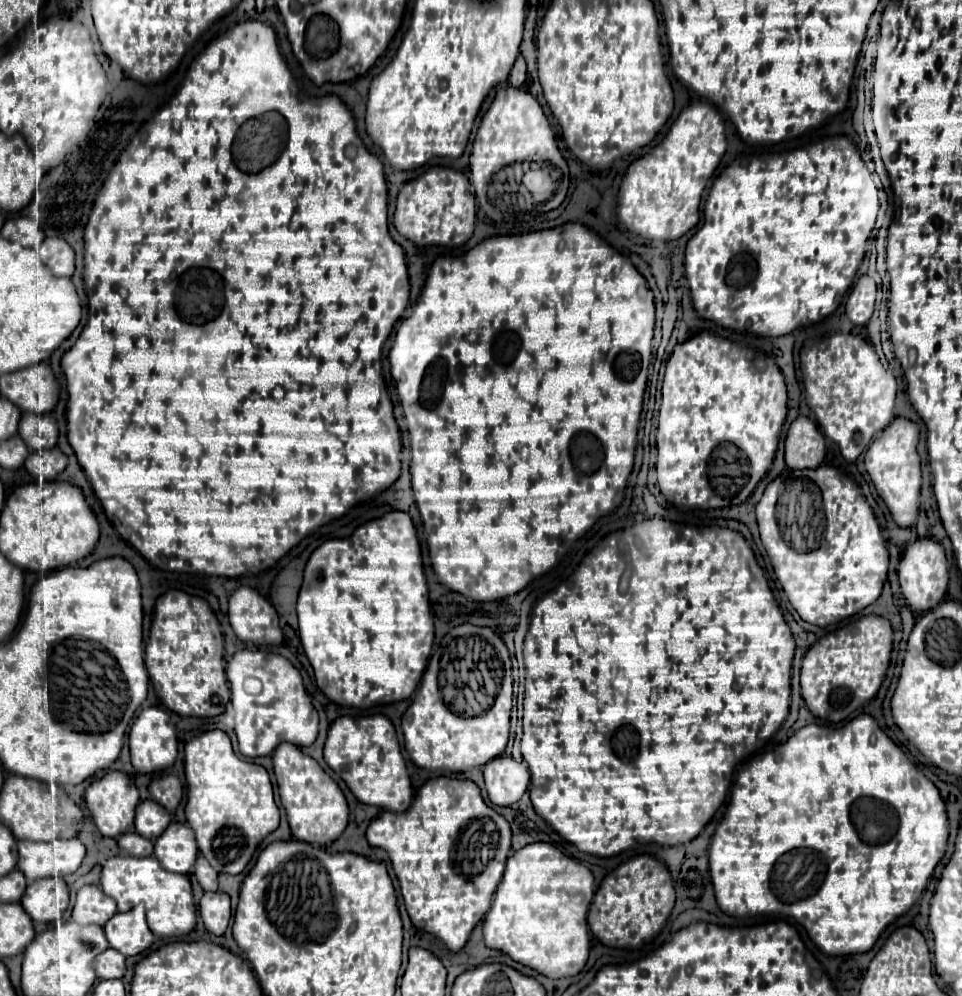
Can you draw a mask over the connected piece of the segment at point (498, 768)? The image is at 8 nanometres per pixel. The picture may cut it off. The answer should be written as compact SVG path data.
M499 755L483 765L487 795L493 805L513 805L529 787L529 769L509 755Z

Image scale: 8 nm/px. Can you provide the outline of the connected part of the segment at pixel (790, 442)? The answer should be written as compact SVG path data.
M799 415L785 437L785 463L789 469L819 467L825 457L825 437L819 435L817 425Z

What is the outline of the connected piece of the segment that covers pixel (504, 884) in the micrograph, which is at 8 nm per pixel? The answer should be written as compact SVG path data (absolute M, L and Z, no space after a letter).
M531 843L507 859L493 905L483 921L485 945L507 953L537 973L561 979L577 975L589 957L587 909L593 899L593 875L551 843Z

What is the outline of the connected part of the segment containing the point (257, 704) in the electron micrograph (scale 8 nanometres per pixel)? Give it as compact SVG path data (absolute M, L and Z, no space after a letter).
M239 649L227 661L227 681L231 689L231 703L235 709L235 735L239 741L239 751L245 757L271 755L271 751L283 741L289 741L299 747L313 745L317 738L319 717L317 717L317 710L313 707L310 694L303 687L301 673L289 663L289 659L271 651Z

